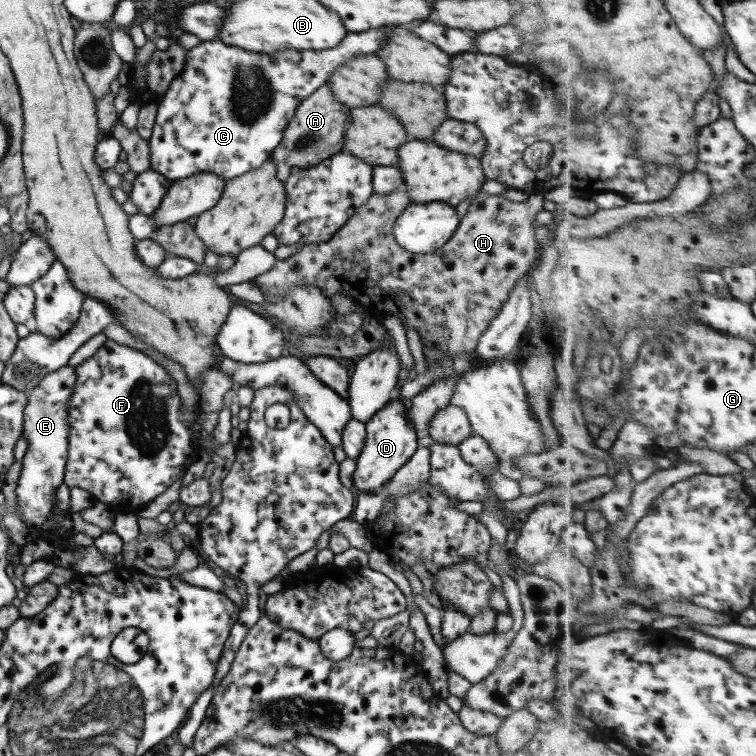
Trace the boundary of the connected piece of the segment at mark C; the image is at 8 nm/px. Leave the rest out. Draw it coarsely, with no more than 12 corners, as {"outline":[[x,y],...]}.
{"outline":[[390,26],[337,46],[185,53],[156,101],[170,181],[259,168],[297,105]]}

